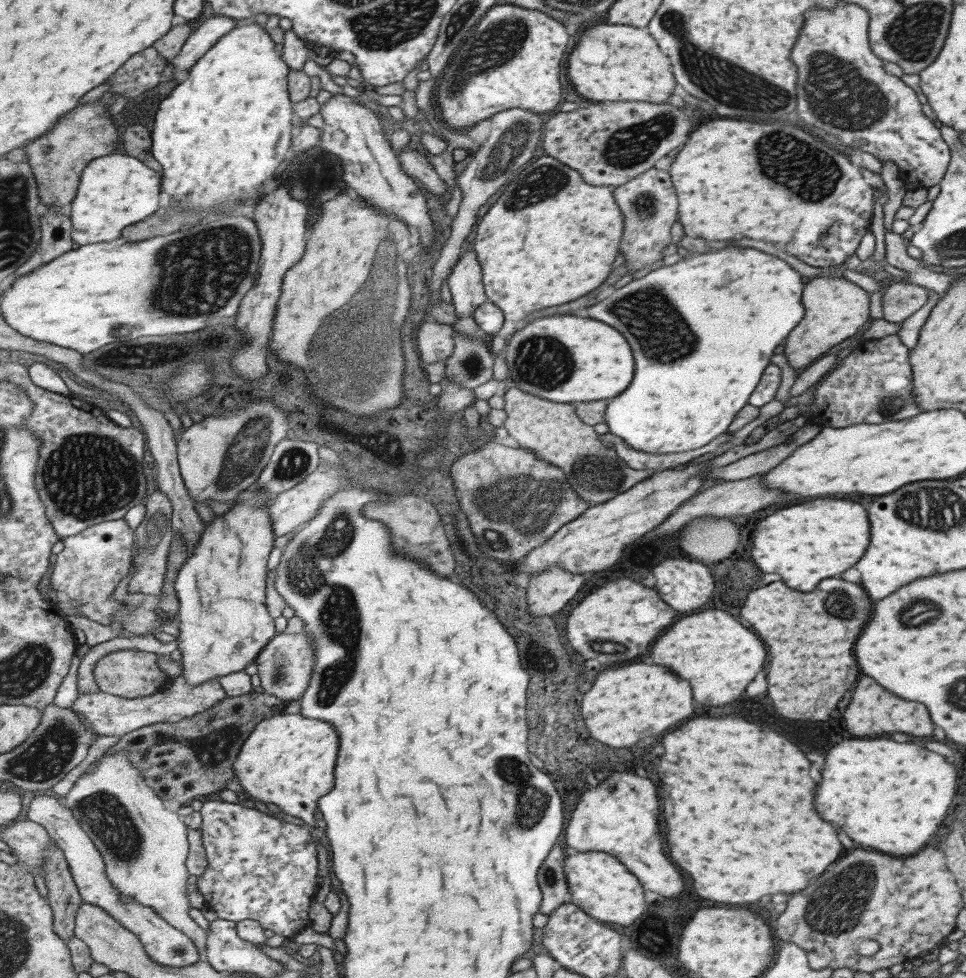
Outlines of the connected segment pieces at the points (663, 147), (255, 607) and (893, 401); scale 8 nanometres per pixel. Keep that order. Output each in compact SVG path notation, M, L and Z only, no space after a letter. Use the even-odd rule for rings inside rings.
M600 102L583 110L555 113L544 121L541 148L546 156L575 169L586 184L619 187L685 142L695 127L690 109L679 111L666 102Z
M255 486L242 492L240 498L236 500L237 503L233 509L222 517L215 516L215 519L206 526L202 539L198 542L196 548L191 551L190 557L186 560L186 565L180 570L176 582L176 591L180 598L180 612L178 615L180 622L178 628L179 631L181 631L181 634L178 636L178 650L180 650L181 667L183 667L181 676L185 677L187 683L192 684L192 686L200 686L200 684L207 683L207 681L245 671L255 662L259 653L276 638L275 634L277 634L277 628L275 628L275 620L273 616L269 614L266 604L268 587L267 572L269 572L269 570L267 570L267 568L269 568L269 566L267 566L267 560L269 560L269 554L271 554L271 550L273 550L273 542L275 542L275 537L277 537L273 532L270 506L273 504L273 500L275 500L276 497L275 494L271 494L268 490L262 490L262 488L256 488Z
M896 334L887 335L882 338L878 339L867 339L866 341L862 341L858 347L853 348L853 350L845 356L839 364L833 367L832 372L828 372L826 375L823 374L822 378L819 377L813 384L813 400L809 402L809 406L807 411L803 412L802 407L800 407L801 414L807 420L808 424L815 424L819 425L819 427L829 426L831 428L843 428L852 424L881 424L886 423L889 421L897 421L897 420L905 420L907 418L911 418L915 416L917 413L921 412L918 404L913 400L913 393L912 393L912 376L911 376L911 369L910 364L908 361L908 348L901 344L899 337Z

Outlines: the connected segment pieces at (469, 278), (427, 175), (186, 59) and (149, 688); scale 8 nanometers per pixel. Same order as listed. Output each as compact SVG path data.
M472 247L465 248L460 261L454 268L454 271L449 278L449 292L452 296L452 302L456 306L456 313L460 316L460 319L456 321L454 328L456 333L467 335L470 337L477 337L478 339L485 339L486 335L483 333L479 336L479 325L474 319L474 310L480 307L484 302L489 301L488 294L483 282L483 266L479 262L478 252Z
M403 147L402 153L398 156L402 168L409 175L421 181L430 194L441 196L447 193L447 186L441 180L441 176L435 172L431 162L421 151Z
M215 15L197 27L187 39L181 52L171 62L175 72L169 78L181 81L201 58L211 50L217 42L235 30L237 20L228 16Z
M119 649L117 652L110 652L97 662L92 680L100 685L101 691L115 696L136 699L154 695L173 683L171 678L159 670L157 655L139 649Z

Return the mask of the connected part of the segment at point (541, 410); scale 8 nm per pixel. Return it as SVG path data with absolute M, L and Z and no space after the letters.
M516 385L506 392L504 400L504 409L508 412L504 428L508 431L508 434L518 442L521 448L532 450L535 453L535 458L548 462L563 471L570 487L574 489L578 497L586 500L591 505L605 502L617 496L620 492L625 492L640 480L654 473L652 470L633 470L629 468L625 461L616 455L613 448L605 447L604 438L595 433L591 425L578 419L577 409L573 403L559 403L541 399L525 392Z

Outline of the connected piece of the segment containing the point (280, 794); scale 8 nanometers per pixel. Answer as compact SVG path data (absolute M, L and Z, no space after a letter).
M301 713L271 716L260 722L250 734L243 749L239 753L234 767L236 779L243 786L244 792L263 802L273 803L282 812L313 824L315 810L319 801L334 790L335 773L339 756L339 734L325 720L307 718Z

